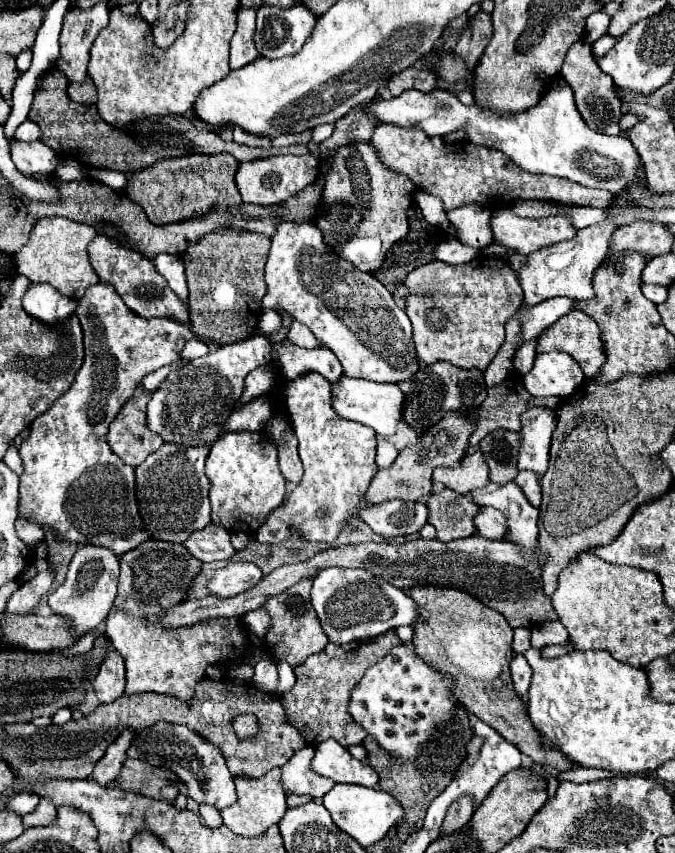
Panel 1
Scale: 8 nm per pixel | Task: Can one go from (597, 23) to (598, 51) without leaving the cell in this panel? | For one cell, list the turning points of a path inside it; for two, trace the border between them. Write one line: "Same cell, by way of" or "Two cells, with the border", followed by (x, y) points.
Two cells, with the border (591, 43), (594, 43), (601, 37), (608, 34)

